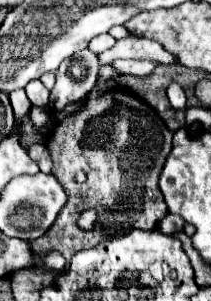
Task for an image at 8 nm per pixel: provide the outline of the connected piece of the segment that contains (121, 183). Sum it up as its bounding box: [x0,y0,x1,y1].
[30,89,172,259]

